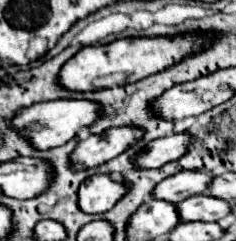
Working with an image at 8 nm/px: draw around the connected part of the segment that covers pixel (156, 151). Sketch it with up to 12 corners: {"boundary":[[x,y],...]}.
{"boundary":[[189,132],[153,140],[137,166],[161,168],[191,148]]}

